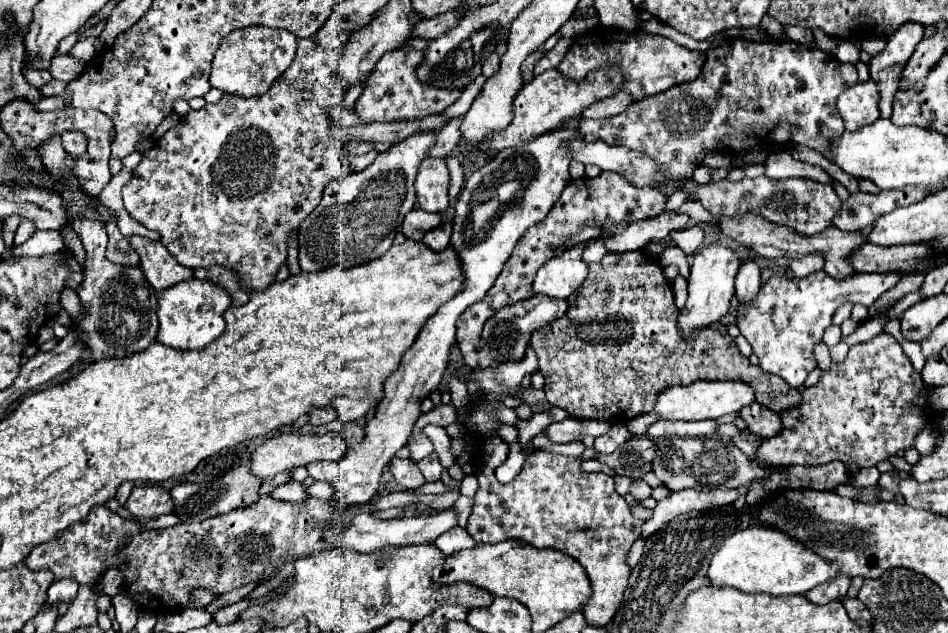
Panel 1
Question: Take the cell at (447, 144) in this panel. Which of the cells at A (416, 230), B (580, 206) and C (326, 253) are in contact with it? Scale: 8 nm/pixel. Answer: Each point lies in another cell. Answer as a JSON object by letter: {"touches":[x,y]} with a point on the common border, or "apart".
{"A":"apart","B":"apart","C":{"touches":[433,144]}}

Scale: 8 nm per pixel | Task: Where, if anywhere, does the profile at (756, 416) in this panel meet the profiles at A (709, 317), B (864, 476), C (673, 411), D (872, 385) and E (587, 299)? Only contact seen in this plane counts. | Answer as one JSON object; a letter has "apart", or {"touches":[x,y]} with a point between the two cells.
{"A":"apart","B":"apart","C":{"touches":[745,406]},"D":{"touches":[779,431]},"E":{"touches":[767,407]}}

